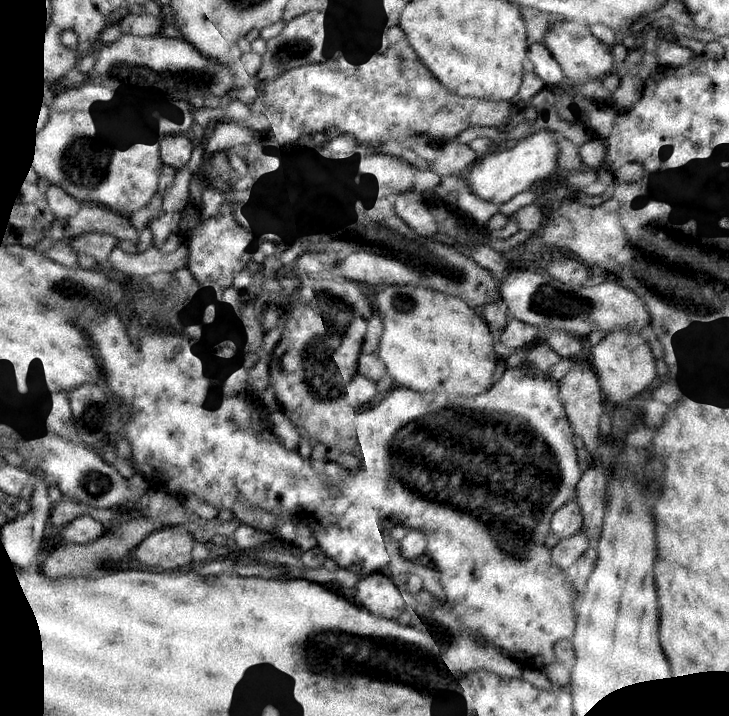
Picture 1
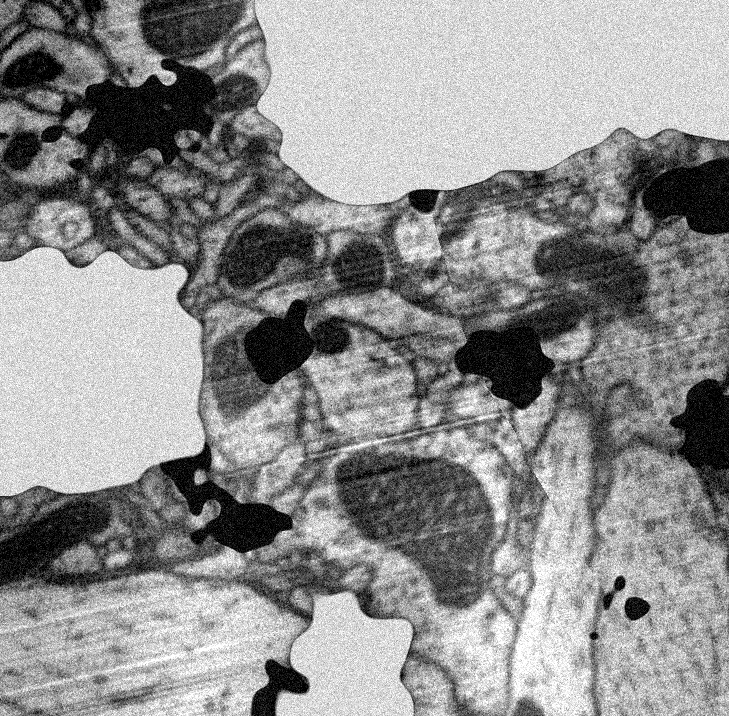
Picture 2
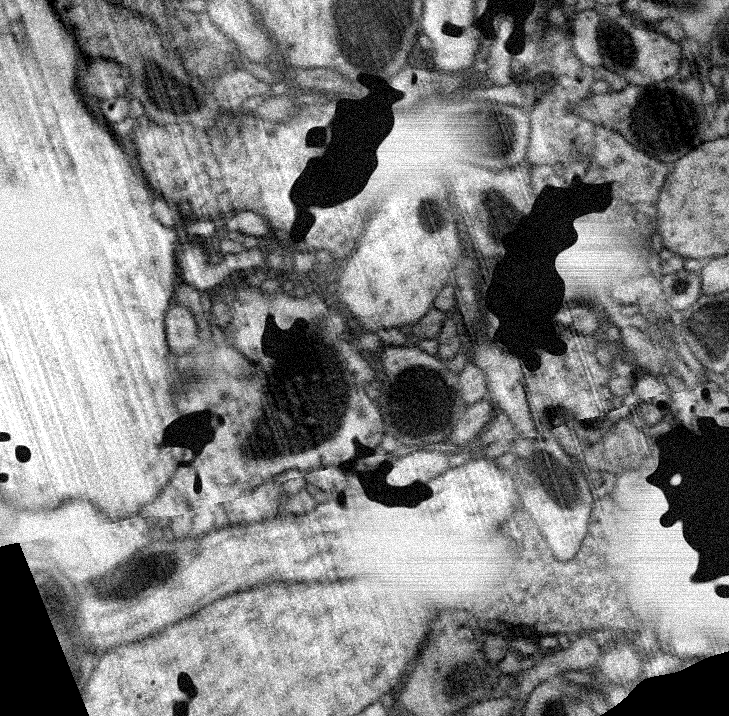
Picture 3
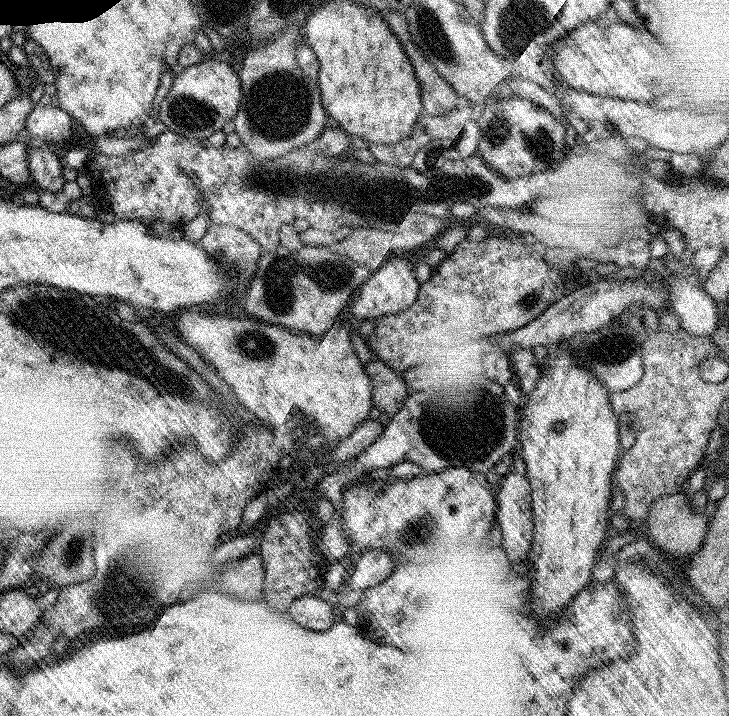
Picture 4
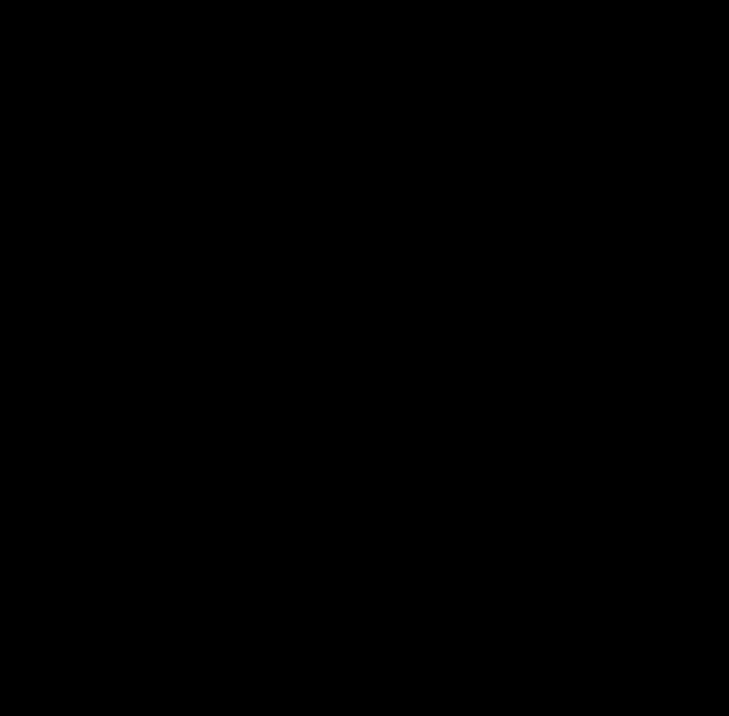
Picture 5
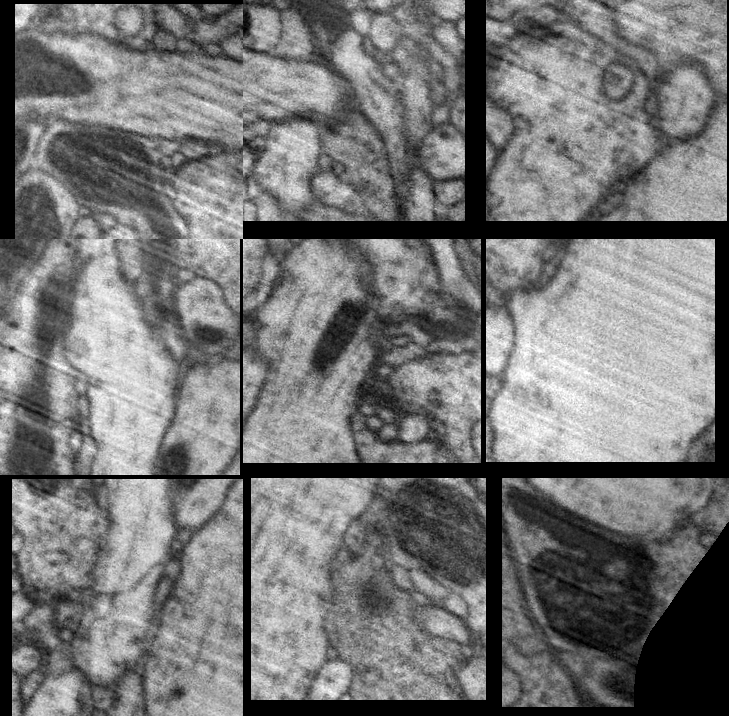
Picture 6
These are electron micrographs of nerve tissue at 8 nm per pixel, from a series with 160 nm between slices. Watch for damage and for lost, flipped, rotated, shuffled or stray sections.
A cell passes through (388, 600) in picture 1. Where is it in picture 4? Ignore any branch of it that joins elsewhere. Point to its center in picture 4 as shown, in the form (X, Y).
(312, 613)

